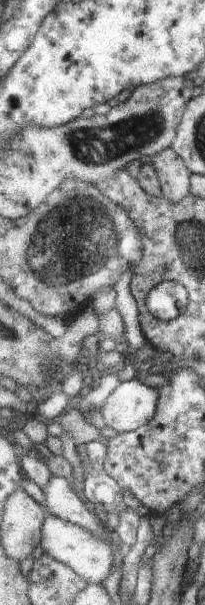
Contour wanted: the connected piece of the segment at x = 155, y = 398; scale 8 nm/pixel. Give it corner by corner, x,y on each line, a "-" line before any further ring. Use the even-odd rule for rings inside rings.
143,377
122,382
103,410
109,426
124,433
148,425
157,414
160,393
148,386

